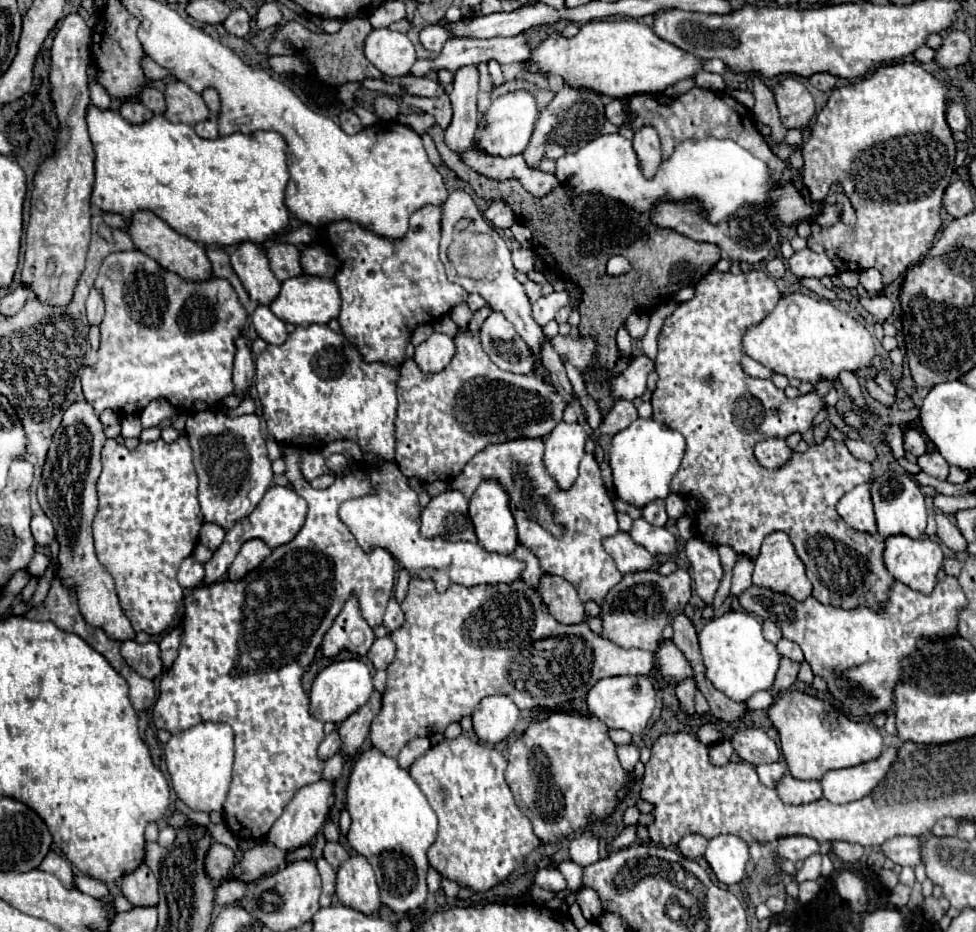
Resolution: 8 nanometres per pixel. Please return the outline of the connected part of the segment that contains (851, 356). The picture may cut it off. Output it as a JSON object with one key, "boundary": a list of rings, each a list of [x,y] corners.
{"boundary":[[[813,293],[787,294],[779,300],[775,310],[743,336],[745,352],[757,362],[769,366],[787,378],[807,382],[839,380],[839,372],[859,372],[873,366],[875,338],[855,318],[839,312],[835,306]]]}

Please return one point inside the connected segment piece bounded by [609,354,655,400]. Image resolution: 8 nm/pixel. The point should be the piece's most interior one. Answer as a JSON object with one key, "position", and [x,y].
{"position":[633,382]}

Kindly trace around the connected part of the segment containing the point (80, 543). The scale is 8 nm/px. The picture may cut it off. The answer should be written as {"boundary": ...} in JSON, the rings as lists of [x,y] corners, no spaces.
{"boundary":[[[85,400],[71,404],[65,410],[61,426],[53,436],[43,466],[43,478],[37,488],[37,498],[45,514],[51,518],[59,536],[59,578],[65,586],[75,588],[85,622],[103,628],[111,638],[133,640],[135,632],[131,628],[131,622],[119,606],[113,578],[107,574],[107,570],[99,564],[95,556],[91,536],[91,522],[97,514],[95,482],[101,474],[101,448],[105,446],[105,440],[107,438],[103,434],[103,424],[93,412],[93,406]]]}

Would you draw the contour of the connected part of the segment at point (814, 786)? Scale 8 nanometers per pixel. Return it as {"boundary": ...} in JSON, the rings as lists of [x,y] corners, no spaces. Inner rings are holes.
{"boundary":[[[787,774],[779,784],[777,784],[779,798],[785,804],[807,804],[815,802],[823,796],[823,790],[819,782],[809,782],[809,780],[797,780],[791,774]]]}

